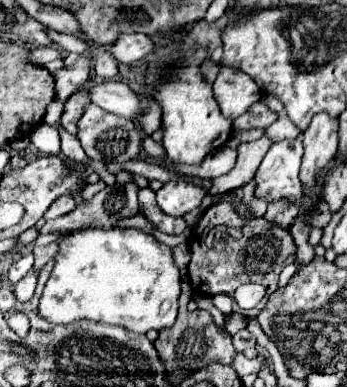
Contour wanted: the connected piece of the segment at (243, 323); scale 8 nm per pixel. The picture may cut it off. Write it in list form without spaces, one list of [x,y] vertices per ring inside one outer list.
[[[237,313],[229,315],[228,317],[226,317],[226,319],[227,320],[225,320],[225,329],[230,335],[234,335],[247,326],[247,320]]]

